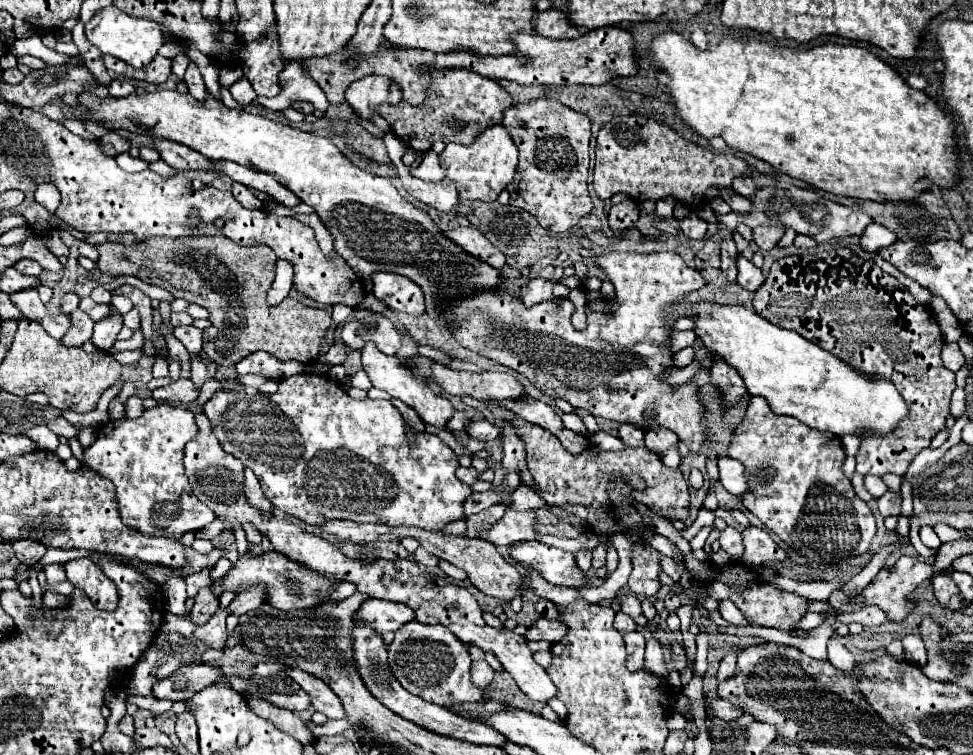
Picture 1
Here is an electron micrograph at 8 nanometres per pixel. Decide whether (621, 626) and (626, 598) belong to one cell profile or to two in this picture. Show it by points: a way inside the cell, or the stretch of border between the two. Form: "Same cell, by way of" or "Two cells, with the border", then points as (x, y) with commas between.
Two cells, with the border (616, 609), (621, 610), (624, 614), (629, 615), (629, 617), (631, 617), (631, 619), (635, 621), (638, 627)

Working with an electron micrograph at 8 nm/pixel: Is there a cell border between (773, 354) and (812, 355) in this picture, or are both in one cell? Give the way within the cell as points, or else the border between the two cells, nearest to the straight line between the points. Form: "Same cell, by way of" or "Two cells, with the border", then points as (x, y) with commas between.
Same cell, by way of (793, 356)

